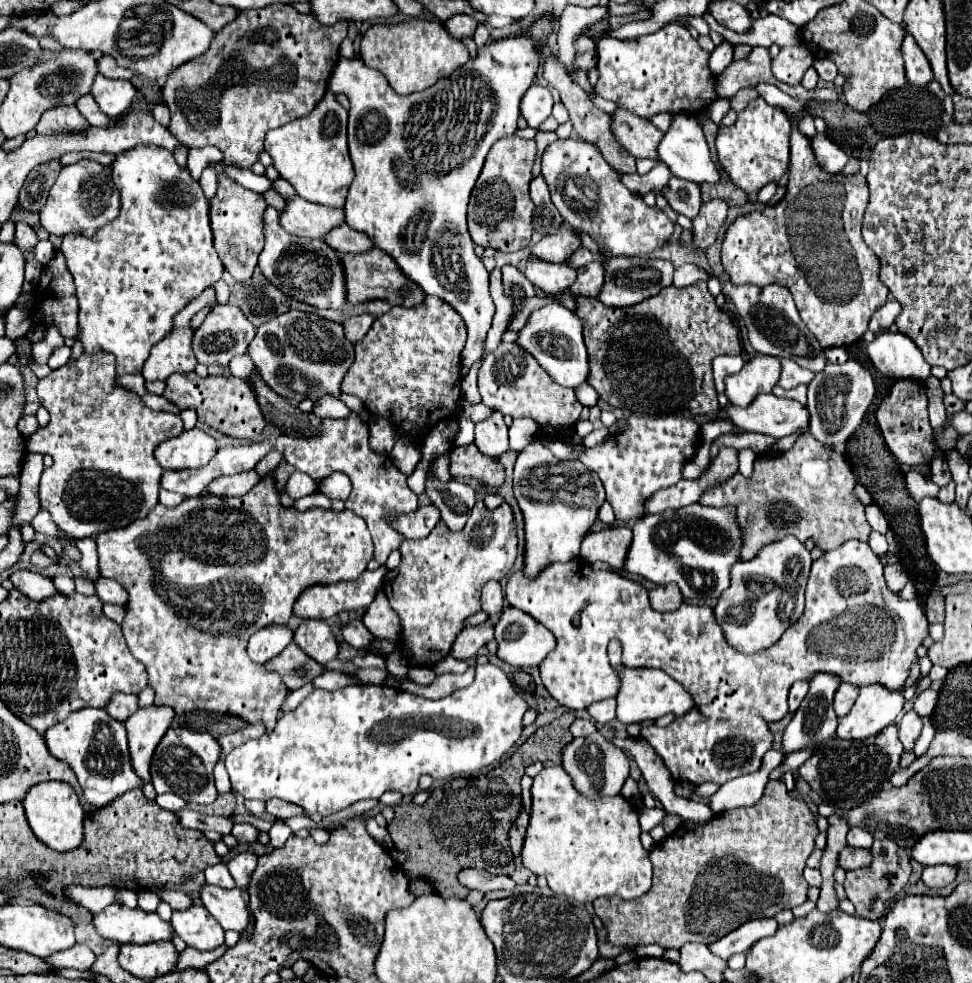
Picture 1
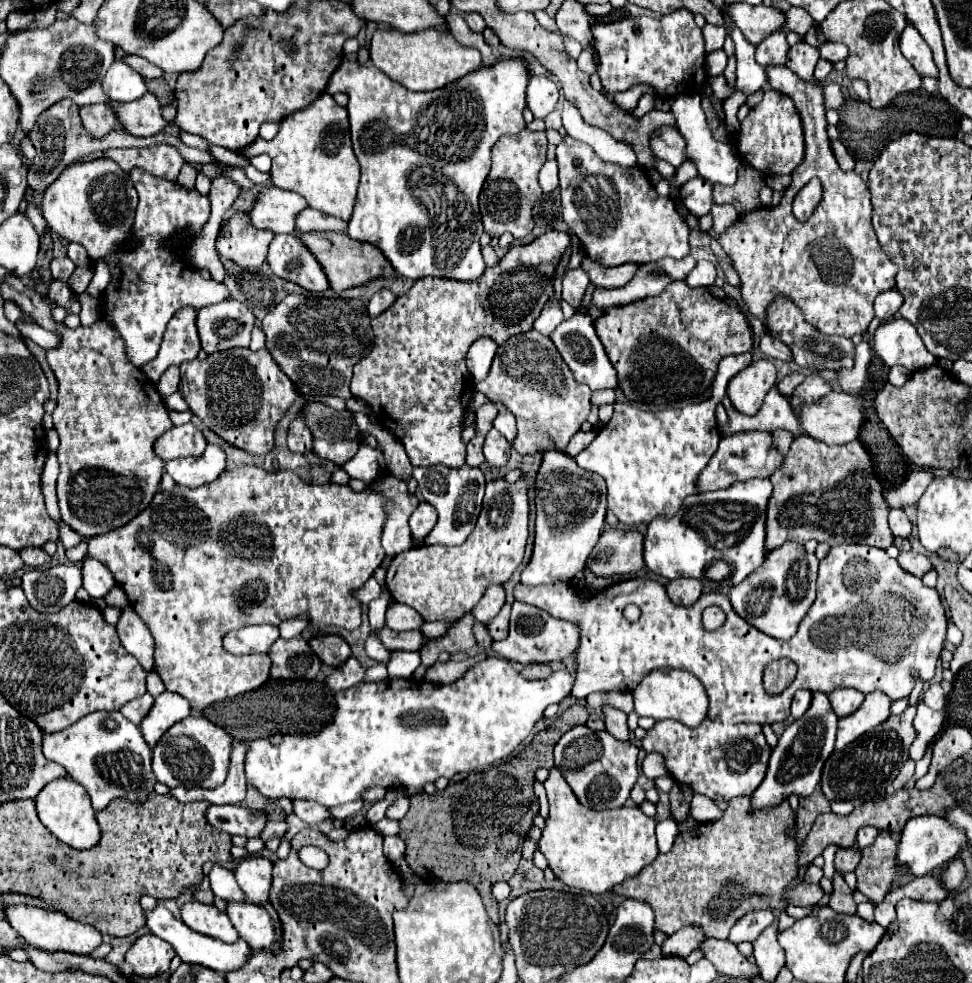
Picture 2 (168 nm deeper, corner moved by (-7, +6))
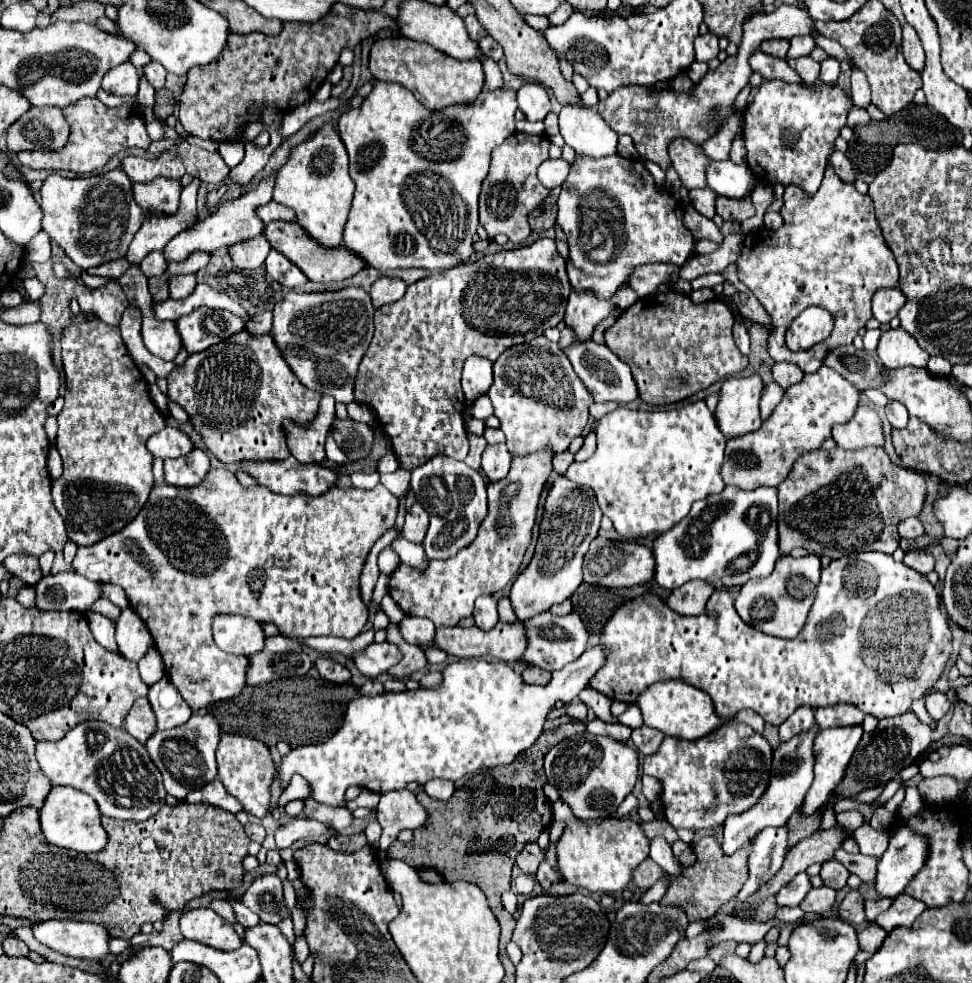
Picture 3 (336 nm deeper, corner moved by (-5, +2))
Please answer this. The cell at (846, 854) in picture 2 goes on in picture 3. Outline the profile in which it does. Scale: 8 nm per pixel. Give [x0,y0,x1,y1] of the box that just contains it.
[820,860,848,890]

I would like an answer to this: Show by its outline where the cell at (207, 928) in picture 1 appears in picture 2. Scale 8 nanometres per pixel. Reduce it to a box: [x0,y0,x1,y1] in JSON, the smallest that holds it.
[182,902,240,942]

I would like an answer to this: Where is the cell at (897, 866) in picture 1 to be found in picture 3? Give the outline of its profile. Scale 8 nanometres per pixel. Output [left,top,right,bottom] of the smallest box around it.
[834,848,876,882]

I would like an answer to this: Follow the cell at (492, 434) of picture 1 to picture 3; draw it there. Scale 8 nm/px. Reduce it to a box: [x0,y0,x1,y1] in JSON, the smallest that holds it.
[482,444,512,482]

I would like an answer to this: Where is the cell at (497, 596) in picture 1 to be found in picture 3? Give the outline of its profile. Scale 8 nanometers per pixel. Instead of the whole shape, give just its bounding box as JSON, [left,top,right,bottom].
[472,596,498,630]

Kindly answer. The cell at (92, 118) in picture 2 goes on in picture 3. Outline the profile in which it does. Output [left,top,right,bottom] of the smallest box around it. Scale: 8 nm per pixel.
[18,98,150,174]

